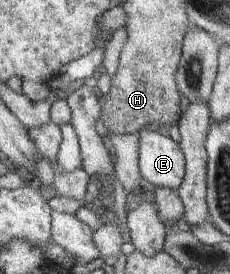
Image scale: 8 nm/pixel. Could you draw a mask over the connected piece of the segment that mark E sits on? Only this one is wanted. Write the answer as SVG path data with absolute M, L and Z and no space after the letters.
M139 131L139 171L141 177L158 188L175 192L185 176L185 157L179 143L165 131Z

